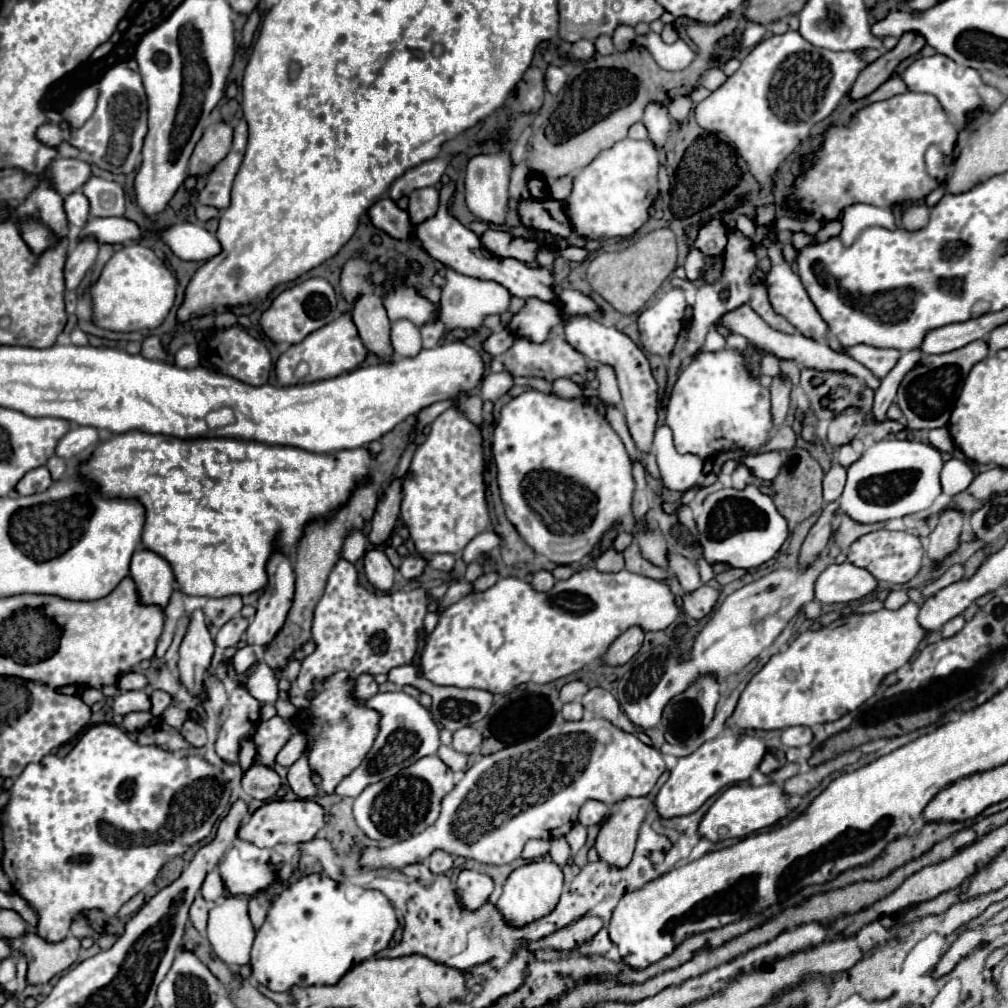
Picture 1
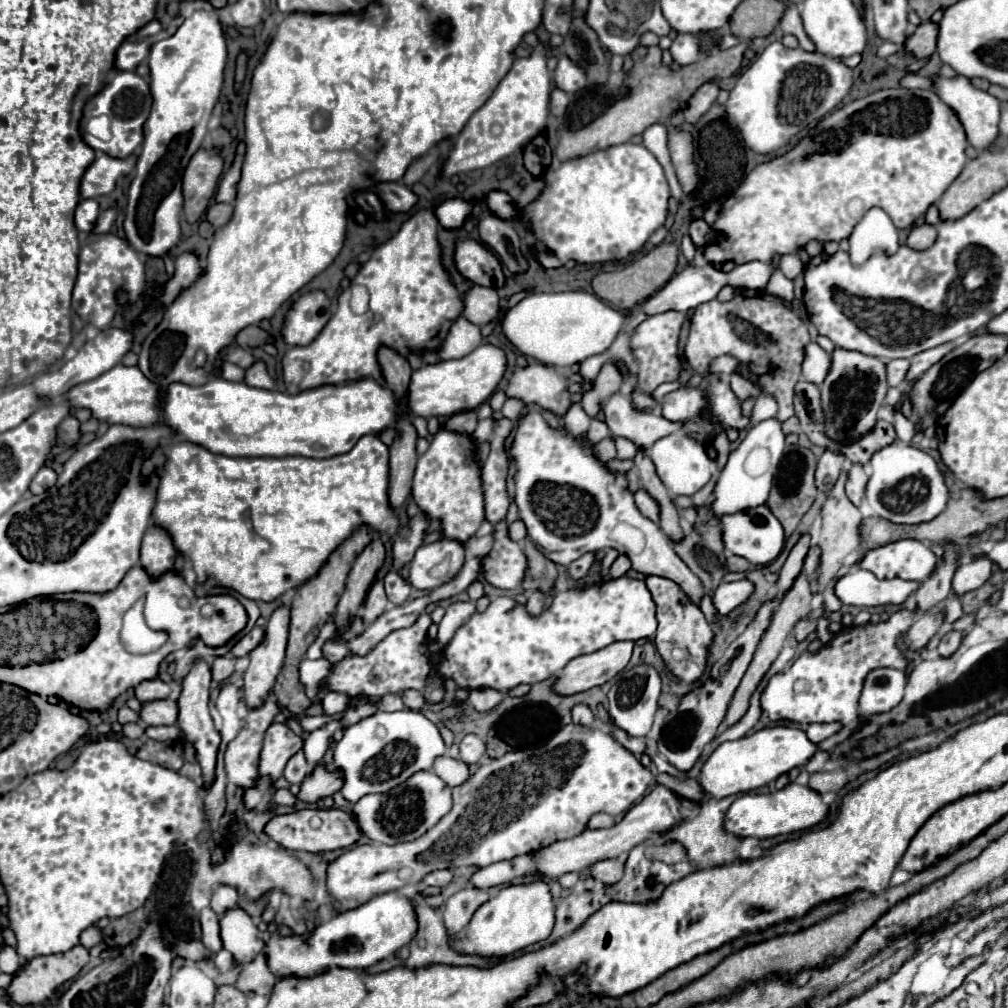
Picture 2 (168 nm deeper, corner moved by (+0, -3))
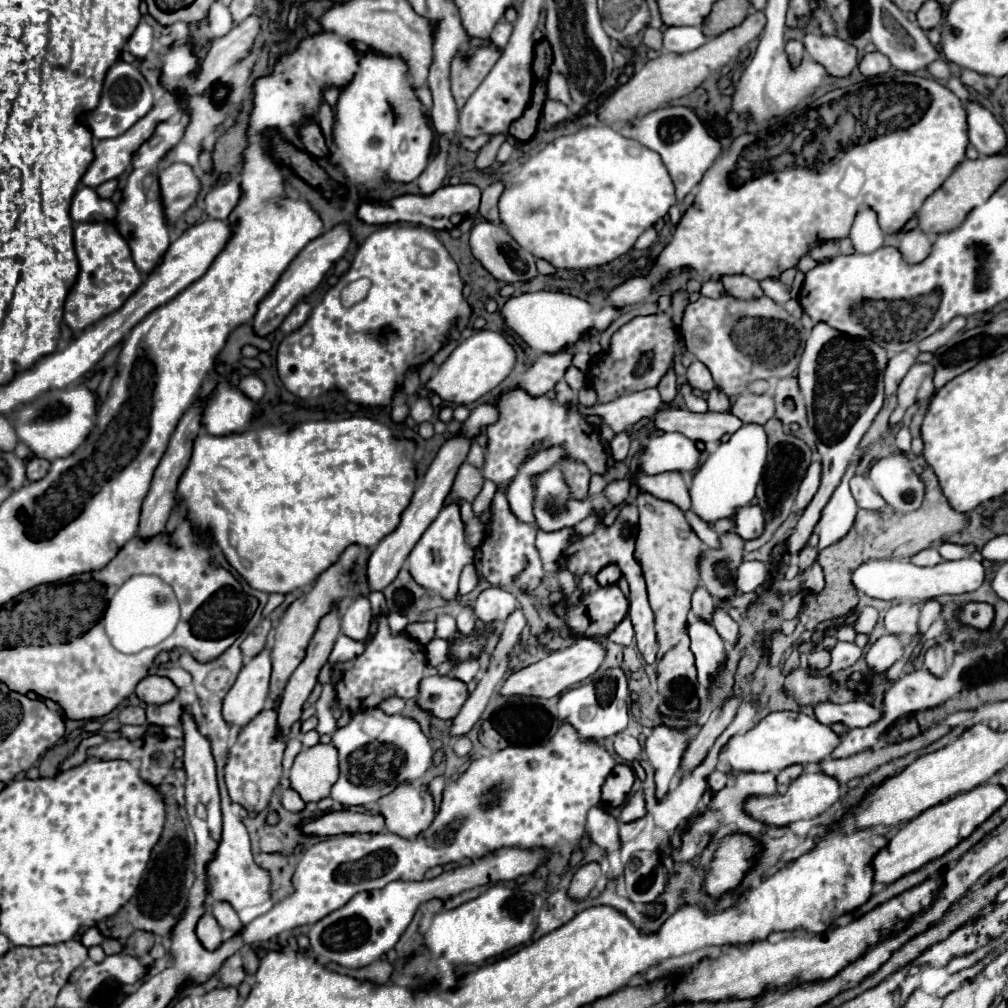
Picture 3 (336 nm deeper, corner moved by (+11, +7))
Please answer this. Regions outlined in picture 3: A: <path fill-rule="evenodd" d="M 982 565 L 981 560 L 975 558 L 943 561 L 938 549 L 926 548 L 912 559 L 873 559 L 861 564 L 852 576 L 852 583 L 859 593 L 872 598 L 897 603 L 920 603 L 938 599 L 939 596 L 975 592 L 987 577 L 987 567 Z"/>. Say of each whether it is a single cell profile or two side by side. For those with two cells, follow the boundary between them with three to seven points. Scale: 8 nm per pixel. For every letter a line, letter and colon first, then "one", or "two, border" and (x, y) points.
A: two, border (909, 561), (920, 566), (930, 566), (943, 561)

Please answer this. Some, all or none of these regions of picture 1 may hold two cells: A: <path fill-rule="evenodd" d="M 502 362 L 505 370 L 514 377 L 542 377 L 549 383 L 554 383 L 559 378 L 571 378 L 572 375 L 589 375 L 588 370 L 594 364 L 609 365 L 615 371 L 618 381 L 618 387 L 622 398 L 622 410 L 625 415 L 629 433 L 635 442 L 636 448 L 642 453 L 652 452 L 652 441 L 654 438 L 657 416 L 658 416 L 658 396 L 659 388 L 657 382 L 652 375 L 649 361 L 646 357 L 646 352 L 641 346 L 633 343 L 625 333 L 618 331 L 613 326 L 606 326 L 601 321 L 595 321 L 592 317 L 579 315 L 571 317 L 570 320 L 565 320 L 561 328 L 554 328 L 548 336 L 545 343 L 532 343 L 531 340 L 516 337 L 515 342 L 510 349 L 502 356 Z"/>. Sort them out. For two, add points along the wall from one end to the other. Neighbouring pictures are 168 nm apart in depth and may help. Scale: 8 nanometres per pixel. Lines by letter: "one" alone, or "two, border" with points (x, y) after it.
A: two, border (561, 328), (565, 339), (591, 365)

